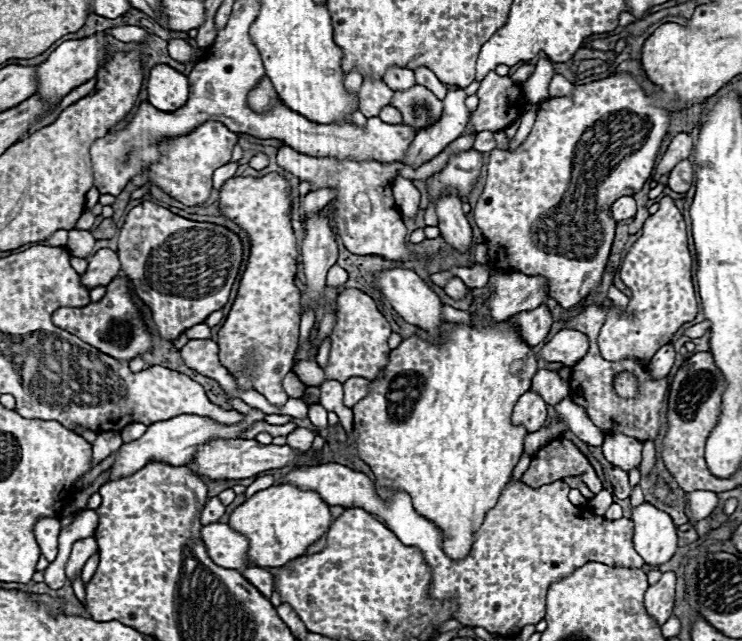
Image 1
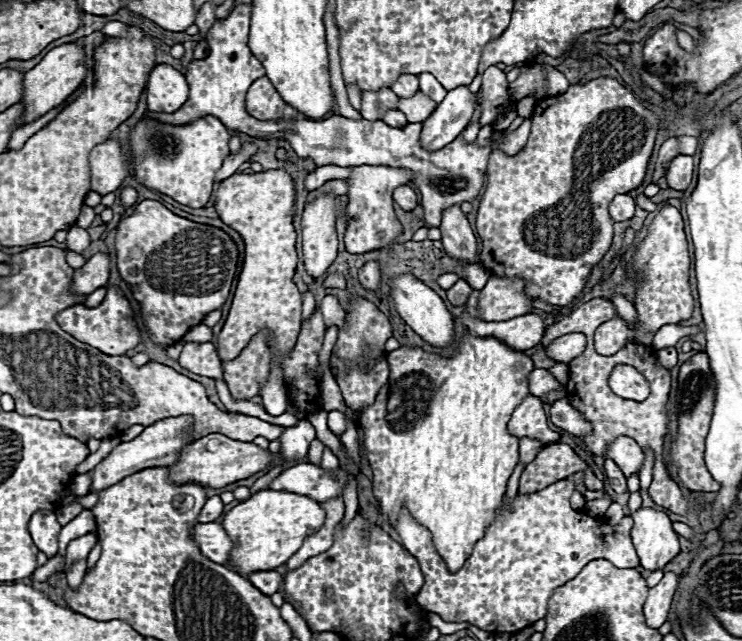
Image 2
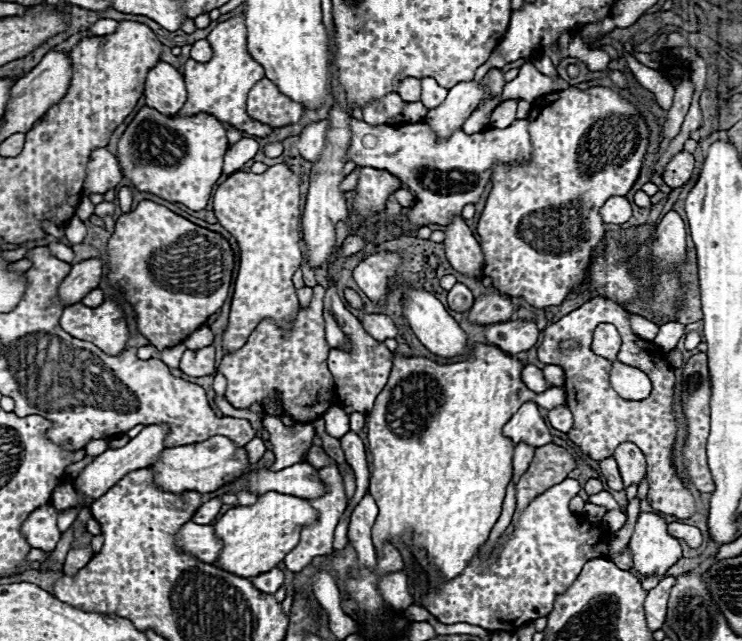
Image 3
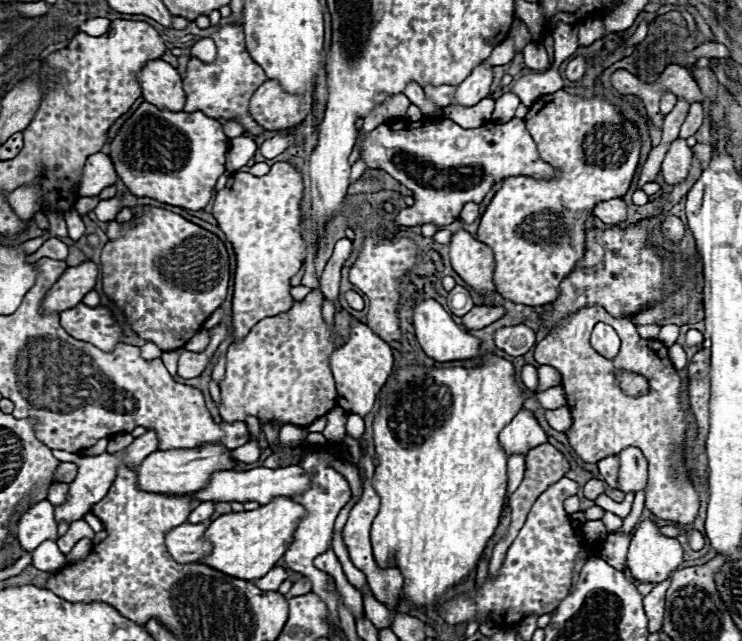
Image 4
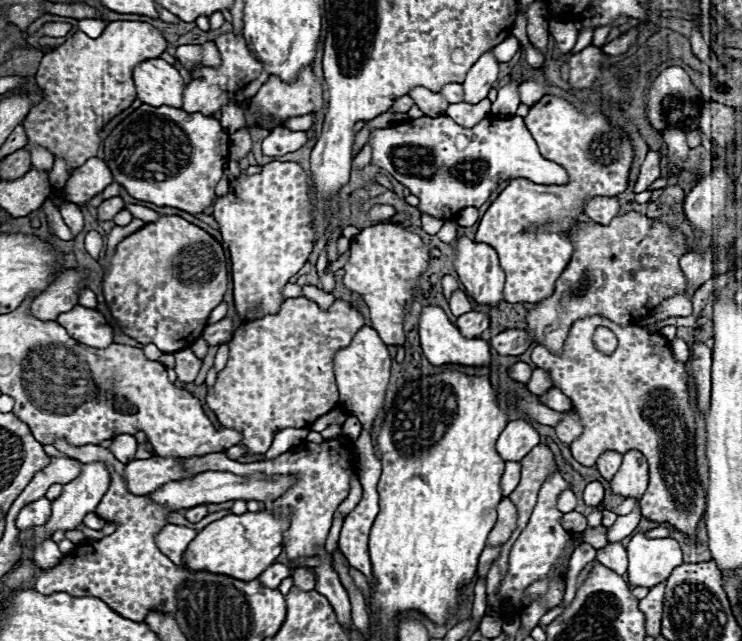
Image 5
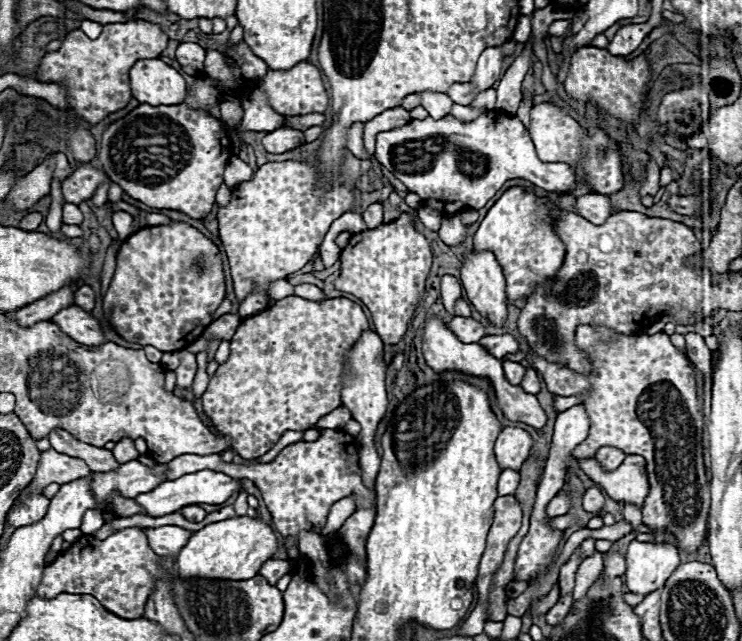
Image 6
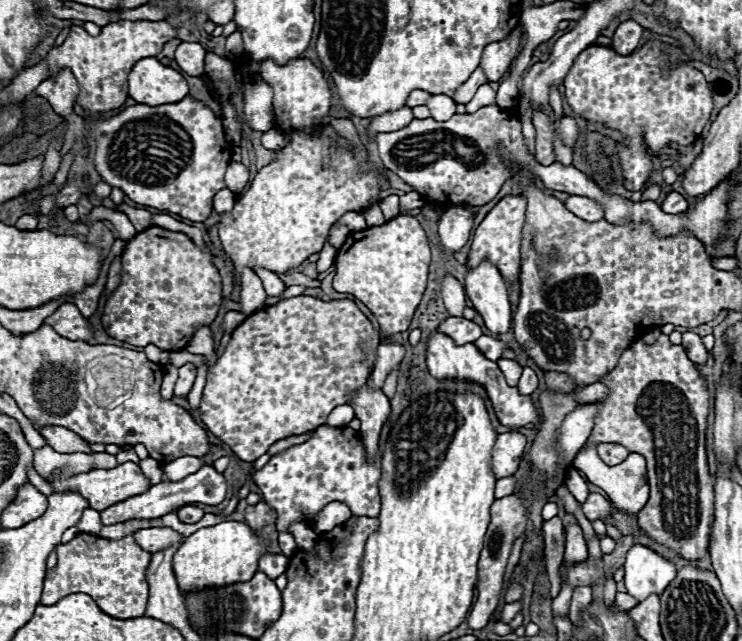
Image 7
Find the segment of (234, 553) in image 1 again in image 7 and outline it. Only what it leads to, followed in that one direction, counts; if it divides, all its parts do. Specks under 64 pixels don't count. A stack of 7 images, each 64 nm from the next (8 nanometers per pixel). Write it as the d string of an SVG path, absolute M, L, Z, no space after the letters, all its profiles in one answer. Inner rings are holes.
M142 528L134 532L136 544L146 552L158 552L172 542L182 542L182 536L172 528Z

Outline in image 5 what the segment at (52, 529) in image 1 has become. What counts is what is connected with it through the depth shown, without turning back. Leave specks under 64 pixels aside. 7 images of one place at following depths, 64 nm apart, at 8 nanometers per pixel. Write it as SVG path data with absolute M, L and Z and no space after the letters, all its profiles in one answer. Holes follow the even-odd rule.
M38 498L30 504L26 504L18 516L16 516L16 526L18 528L32 528L32 526L40 526L44 524L44 520L48 520L48 512L50 512L50 500L48 498Z

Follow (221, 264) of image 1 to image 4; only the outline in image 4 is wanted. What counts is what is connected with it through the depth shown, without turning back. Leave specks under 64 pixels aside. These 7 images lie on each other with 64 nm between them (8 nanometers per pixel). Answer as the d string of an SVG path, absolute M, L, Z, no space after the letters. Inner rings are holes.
M144 206L146 214L136 218L140 226L124 230L122 236L114 242L108 242L102 248L100 266L102 266L102 288L104 294L116 304L116 308L126 316L130 328L146 342L154 342L162 352L184 348L194 334L202 328L206 318L222 306L228 292L228 252L224 242L218 240L212 232L188 222L186 218L162 210Z

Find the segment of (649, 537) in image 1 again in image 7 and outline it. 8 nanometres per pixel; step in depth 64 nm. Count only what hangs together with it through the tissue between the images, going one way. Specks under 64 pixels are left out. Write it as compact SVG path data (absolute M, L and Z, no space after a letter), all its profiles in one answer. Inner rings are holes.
M634 544L630 548L624 568L626 592L638 602L646 600L650 594L664 592L664 588L676 578L674 564L642 544Z

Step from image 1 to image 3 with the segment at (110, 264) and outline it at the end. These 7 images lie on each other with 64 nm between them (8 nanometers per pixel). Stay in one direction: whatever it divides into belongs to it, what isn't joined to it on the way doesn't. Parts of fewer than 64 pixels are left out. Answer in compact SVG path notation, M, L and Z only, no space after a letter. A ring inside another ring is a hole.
M90 258L74 264L70 274L58 286L58 292L56 292L58 302L62 306L72 306L80 302L88 292L92 292L92 288L98 286L104 272L102 268L104 268L104 262L98 258Z

